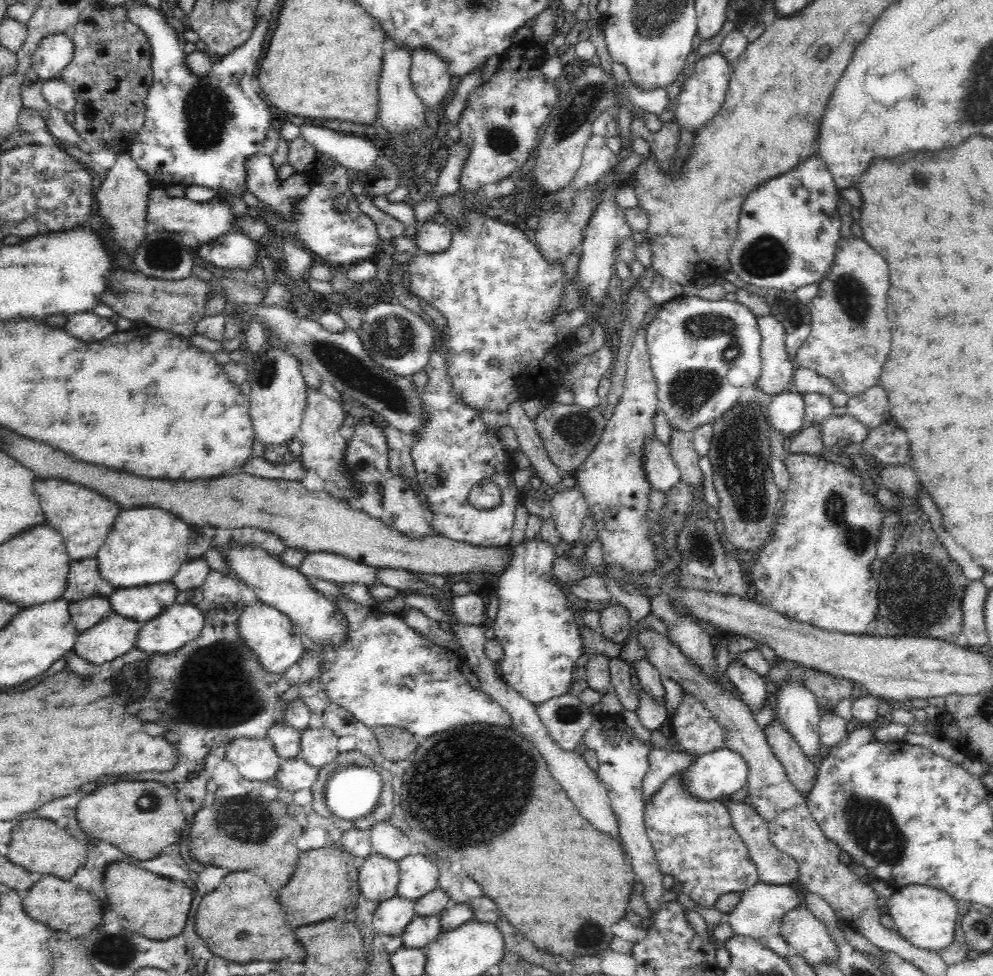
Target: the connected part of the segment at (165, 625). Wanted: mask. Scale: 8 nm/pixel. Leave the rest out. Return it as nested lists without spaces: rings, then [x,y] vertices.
[[[171,604],[156,618],[141,624],[135,647],[148,654],[170,654],[196,638],[203,622],[196,604]]]

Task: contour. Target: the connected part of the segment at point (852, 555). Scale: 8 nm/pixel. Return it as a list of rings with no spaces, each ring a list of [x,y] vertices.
[[[811,454],[784,456],[790,471],[786,501],[777,515],[769,541],[746,570],[749,585],[762,592],[765,603],[792,620],[847,635],[861,635],[878,614],[879,586],[870,566],[877,558],[876,546],[887,518],[877,496],[865,490],[863,471],[838,462],[826,462]]]

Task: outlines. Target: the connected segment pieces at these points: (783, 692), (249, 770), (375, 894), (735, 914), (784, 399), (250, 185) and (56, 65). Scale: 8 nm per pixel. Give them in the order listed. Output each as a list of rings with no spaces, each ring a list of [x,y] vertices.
[[[788,679],[776,690],[777,717],[798,741],[802,751],[813,758],[820,748],[817,729],[821,719],[816,695],[798,681]]]
[[[268,735],[264,738],[234,738],[227,742],[224,761],[233,764],[246,780],[273,781],[280,766],[278,755]]]
[[[371,853],[358,862],[359,892],[368,900],[389,899],[397,894],[399,864],[390,857]]]
[[[758,879],[753,885],[739,892],[739,901],[726,915],[725,920],[738,936],[748,936],[758,940],[765,948],[783,958],[791,952],[781,936],[782,918],[789,910],[800,904],[800,893],[788,885],[771,885]]]
[[[782,392],[773,395],[766,413],[769,424],[785,438],[795,436],[802,430],[805,419],[802,394]]]
[[[259,152],[245,158],[245,190],[254,194],[262,204],[270,209],[274,218],[286,217],[291,221],[291,210],[293,204],[308,194],[310,185],[310,175],[305,172],[293,173],[286,180],[279,181],[276,177],[276,169],[272,165],[270,156],[260,154]]]
[[[54,33],[39,41],[31,60],[31,75],[52,80],[60,74],[74,56],[74,44],[70,33]]]

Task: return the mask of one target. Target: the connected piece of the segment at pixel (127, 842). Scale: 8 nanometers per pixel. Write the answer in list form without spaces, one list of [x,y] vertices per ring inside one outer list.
[[[116,782],[96,788],[78,802],[75,817],[84,833],[110,842],[136,860],[157,857],[162,848],[176,842],[186,828],[181,803],[170,788],[158,782]]]

